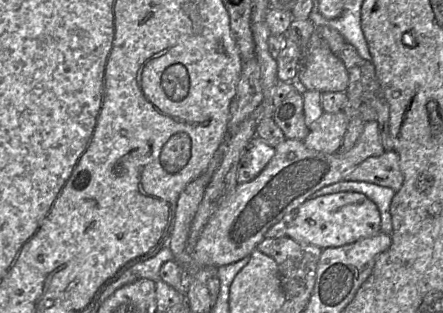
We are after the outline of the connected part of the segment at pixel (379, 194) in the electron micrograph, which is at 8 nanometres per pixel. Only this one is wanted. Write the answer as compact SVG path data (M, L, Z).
M339 181L337 183L325 186L315 192L311 197L338 193L338 192L358 192L364 194L367 198L373 201L380 213L381 231L390 235L392 232L392 221L390 214L390 204L396 191L388 188L375 185L368 182L358 181Z

